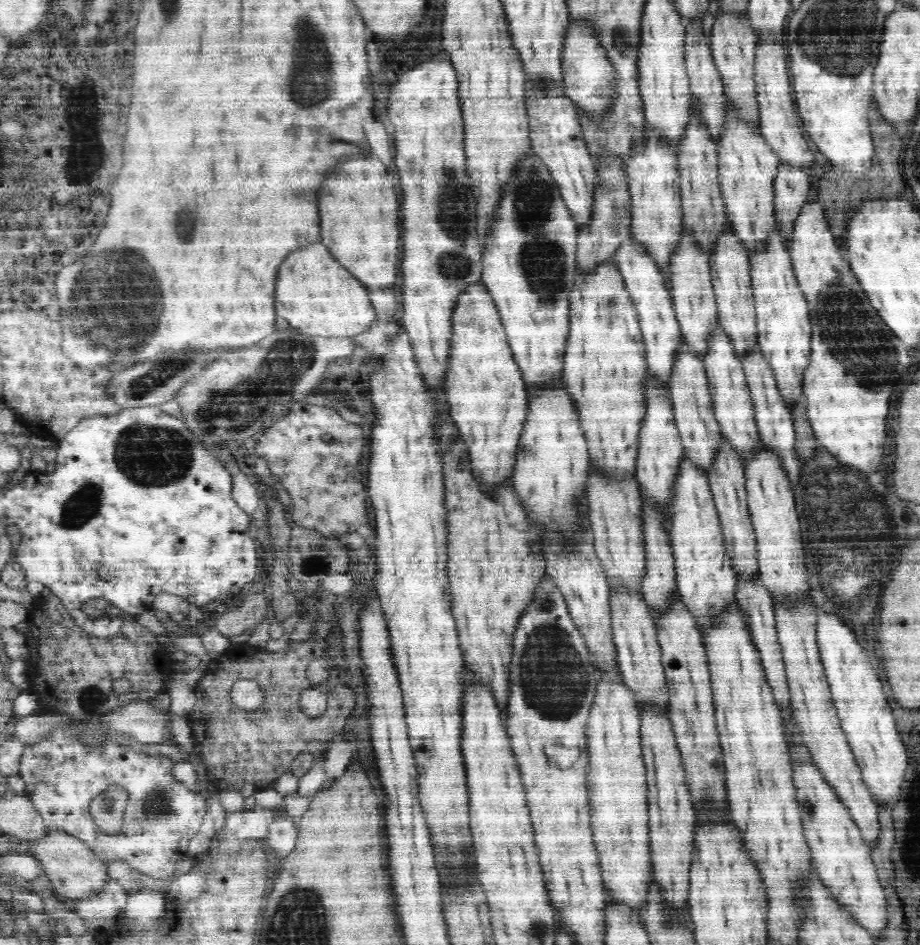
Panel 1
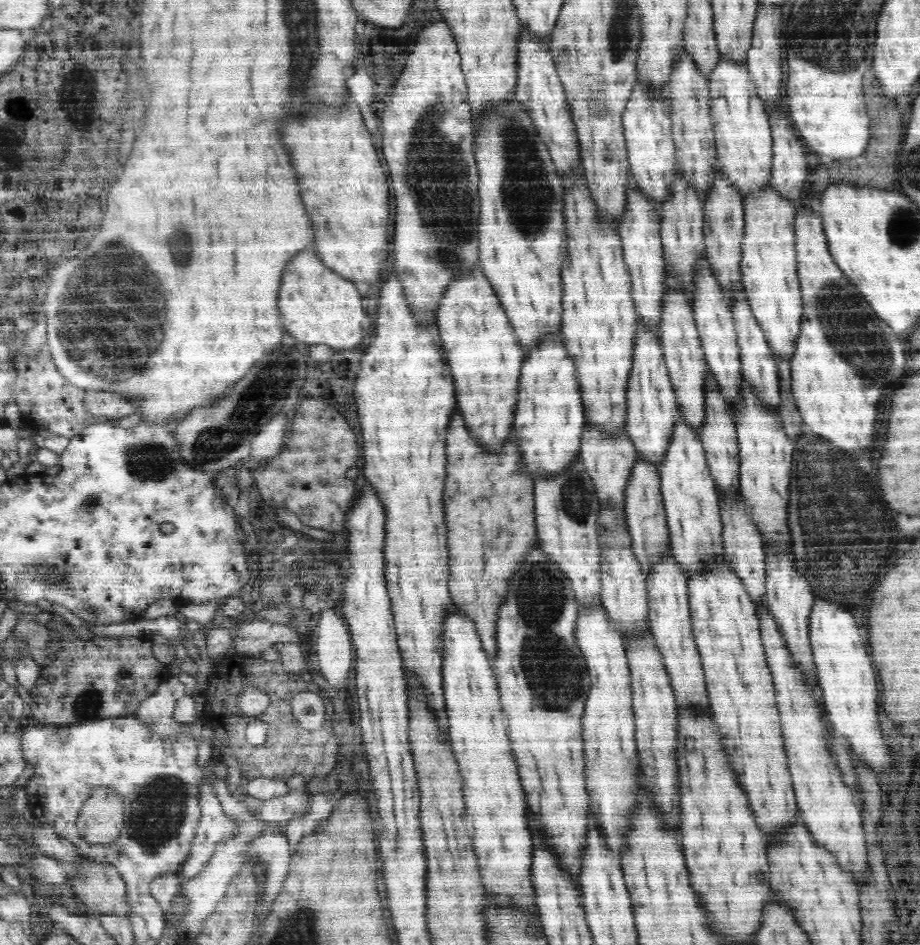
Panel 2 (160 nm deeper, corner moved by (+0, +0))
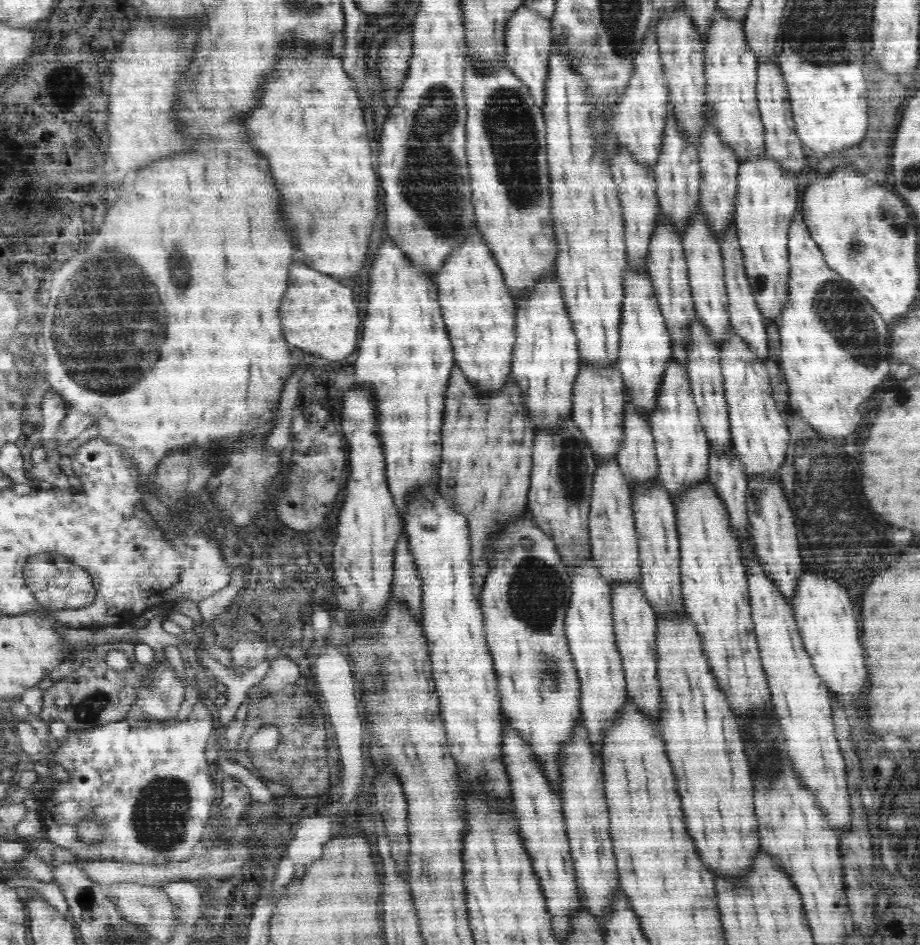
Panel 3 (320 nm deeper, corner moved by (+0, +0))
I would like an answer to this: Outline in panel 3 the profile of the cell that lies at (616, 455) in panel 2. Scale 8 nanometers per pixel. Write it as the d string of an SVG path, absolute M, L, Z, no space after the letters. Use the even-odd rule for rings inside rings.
M580 363L579 374L572 387L572 418L584 434L596 460L611 459L618 454L624 440L625 386L618 366L594 369Z

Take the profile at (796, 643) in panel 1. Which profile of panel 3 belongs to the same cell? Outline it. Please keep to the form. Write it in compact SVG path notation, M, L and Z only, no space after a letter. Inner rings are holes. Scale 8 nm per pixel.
M749 478L747 484L747 501L749 523L755 553L760 559L760 566L764 573L772 579L776 589L780 589L781 596L794 602L795 590L798 589L799 578L803 576L803 560L797 542L796 523L792 514L792 507L784 496L781 480L776 478L770 482L764 478Z

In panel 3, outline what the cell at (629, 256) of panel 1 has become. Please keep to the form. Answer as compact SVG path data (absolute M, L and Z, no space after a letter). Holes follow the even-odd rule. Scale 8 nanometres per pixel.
M620 146L615 152L614 161L611 162L611 173L613 174L614 184L618 189L619 202L624 219L628 264L640 269L640 271L648 271L647 254L649 242L656 226L657 210L660 209L653 169L640 165L640 162L632 157L632 153L628 153L628 149Z

